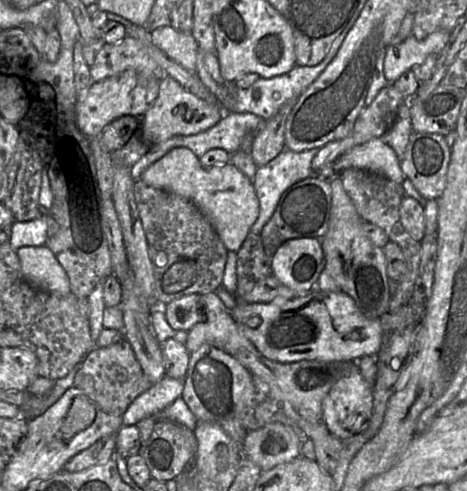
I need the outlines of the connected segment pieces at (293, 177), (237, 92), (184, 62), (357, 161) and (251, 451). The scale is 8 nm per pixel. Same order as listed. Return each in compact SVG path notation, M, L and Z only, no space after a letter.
M284 149L266 165L257 166L253 179L259 200L259 216L250 232L260 235L272 217L282 194L295 183L313 175L312 160L319 149L294 152Z
M354 15L349 19L347 25L341 34L334 40L330 50L325 58L315 66L295 65L289 72L276 75L269 78L259 77L249 88L239 88L233 90L233 105L228 107L229 112L241 113L249 112L255 114L264 120L273 117L280 107L292 98L299 98L302 93L317 79L317 77L325 70L329 63L338 53L342 43L344 42L349 31L355 23Z
M161 26L151 31L152 41L169 57L189 71L196 71L198 43L191 32L171 26Z
M373 138L355 146L334 162L337 171L363 169L395 183L402 183L406 178L396 153L383 138Z
M270 423L248 432L242 443L244 460L255 463L262 472L268 471L301 456L302 443L296 428Z

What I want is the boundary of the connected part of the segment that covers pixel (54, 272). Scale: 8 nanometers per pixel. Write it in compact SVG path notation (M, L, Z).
M46 246L21 247L16 254L22 275L32 288L57 295L71 293L65 270Z

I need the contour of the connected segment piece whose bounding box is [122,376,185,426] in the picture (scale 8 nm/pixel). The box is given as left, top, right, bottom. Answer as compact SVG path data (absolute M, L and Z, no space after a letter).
M164 376L128 406L122 415L123 426L136 425L144 418L155 417L182 396L184 386L184 379Z

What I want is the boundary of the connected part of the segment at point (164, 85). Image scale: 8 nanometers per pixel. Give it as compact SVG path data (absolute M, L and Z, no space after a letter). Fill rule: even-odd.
M165 74L160 81L159 93L153 104L140 118L138 133L150 146L177 135L195 135L216 125L224 110L218 103L202 100L186 90L177 80Z

